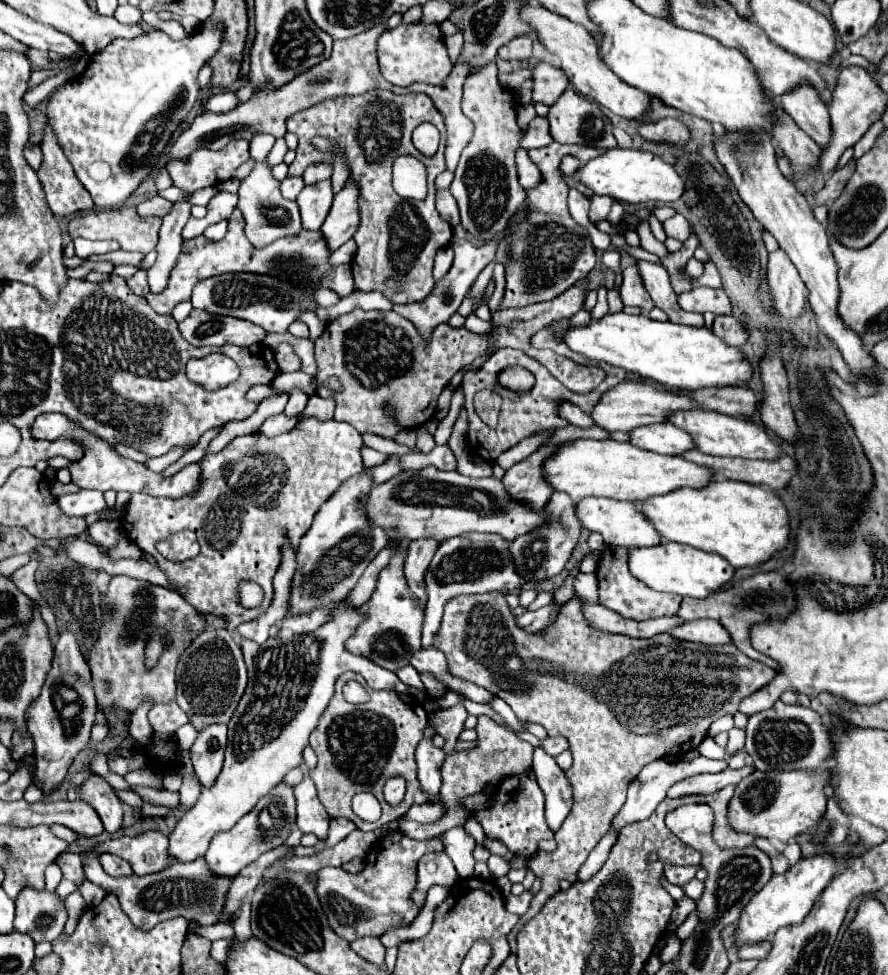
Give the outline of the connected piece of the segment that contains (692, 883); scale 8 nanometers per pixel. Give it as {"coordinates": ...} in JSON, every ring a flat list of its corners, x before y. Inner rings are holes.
{"coordinates":[[694,877,694,879,690,879,688,883,684,883,682,889,684,889,684,893,686,893,690,899,700,899,700,895,702,895,702,891,704,891,704,883]]}

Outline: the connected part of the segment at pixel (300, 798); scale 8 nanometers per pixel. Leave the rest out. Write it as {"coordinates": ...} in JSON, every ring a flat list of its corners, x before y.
{"coordinates":[[304,775,304,781,296,785,294,793,296,793,296,801,298,801,298,819,296,819,298,829,302,833,316,835,318,841,324,841,328,837,330,817,326,815,326,809,318,801,316,787,308,775]]}

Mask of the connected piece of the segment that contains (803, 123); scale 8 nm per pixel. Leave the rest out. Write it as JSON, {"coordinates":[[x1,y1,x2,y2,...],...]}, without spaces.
{"coordinates":[[800,85,794,91,784,93,780,97,780,105,786,113,790,113,794,123,820,145,820,149,830,143,830,115,824,101,812,87]]}

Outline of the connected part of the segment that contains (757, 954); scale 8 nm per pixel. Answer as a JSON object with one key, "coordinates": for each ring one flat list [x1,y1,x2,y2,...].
{"coordinates":[[770,941,768,943,744,944,736,953,738,959,764,959,764,955,770,951]]}

